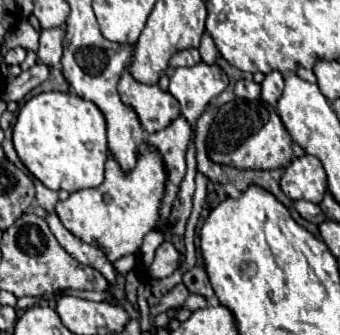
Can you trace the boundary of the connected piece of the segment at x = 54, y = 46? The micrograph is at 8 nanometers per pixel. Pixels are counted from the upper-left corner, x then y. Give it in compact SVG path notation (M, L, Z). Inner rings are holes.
M46 29L40 33L40 47L38 47L38 61L52 67L60 63L62 57L62 29Z

